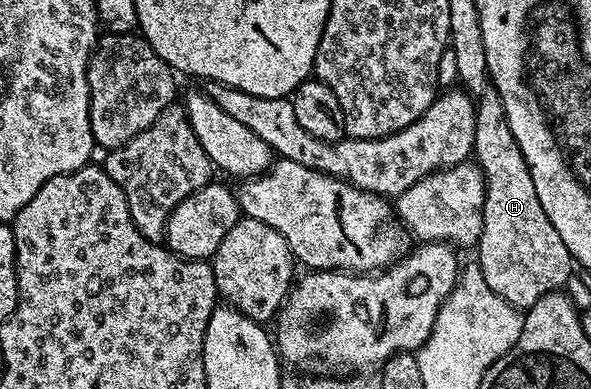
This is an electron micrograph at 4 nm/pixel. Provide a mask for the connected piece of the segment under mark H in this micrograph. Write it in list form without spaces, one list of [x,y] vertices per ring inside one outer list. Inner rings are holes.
[[[488,86],[477,96],[475,104],[475,149],[474,162],[483,170],[483,180],[487,186],[485,205],[483,206],[483,232],[477,244],[479,258],[477,264],[484,274],[488,286],[505,301],[518,309],[532,307],[538,299],[551,291],[558,291],[563,282],[571,275],[573,260],[561,233],[553,229],[553,221],[545,215],[537,189],[533,187],[533,177],[505,117],[505,109],[497,89]]]

